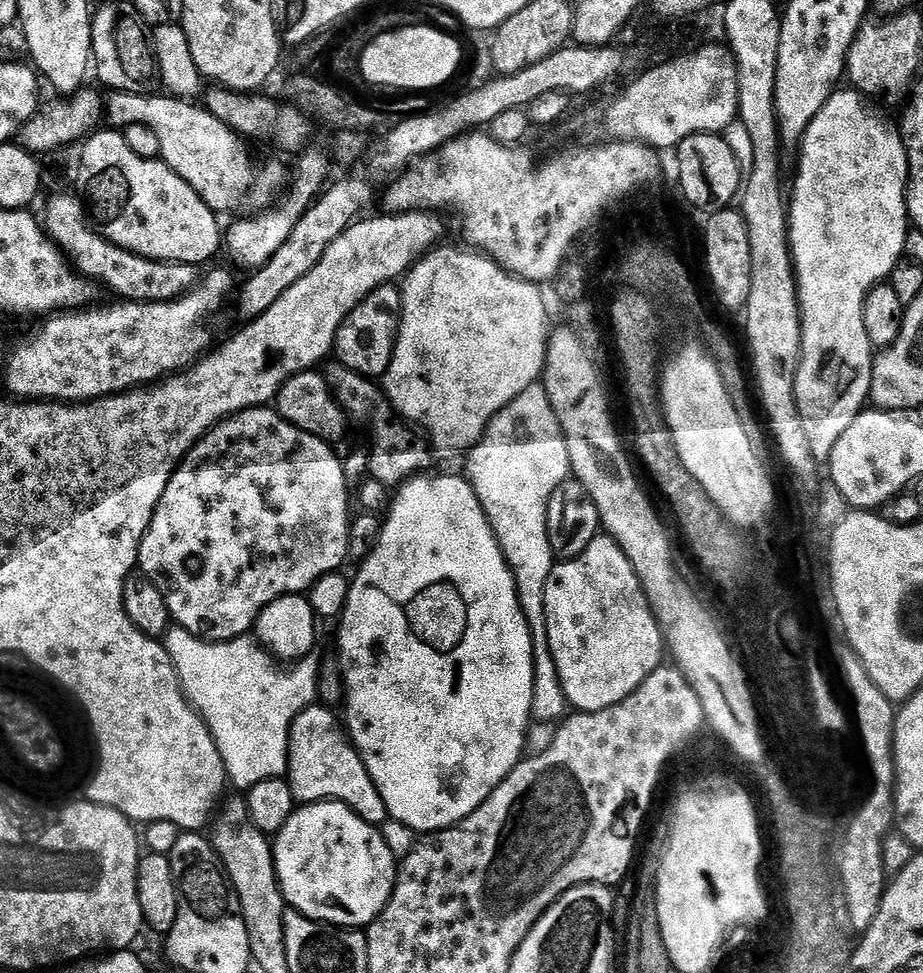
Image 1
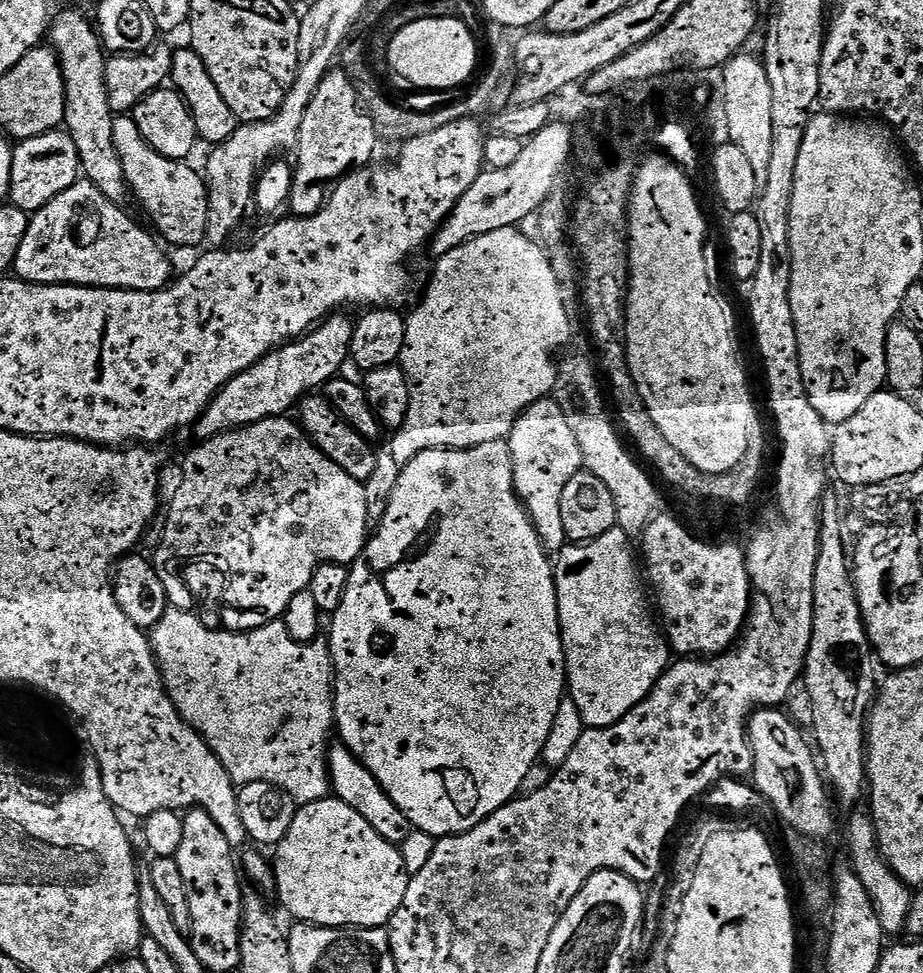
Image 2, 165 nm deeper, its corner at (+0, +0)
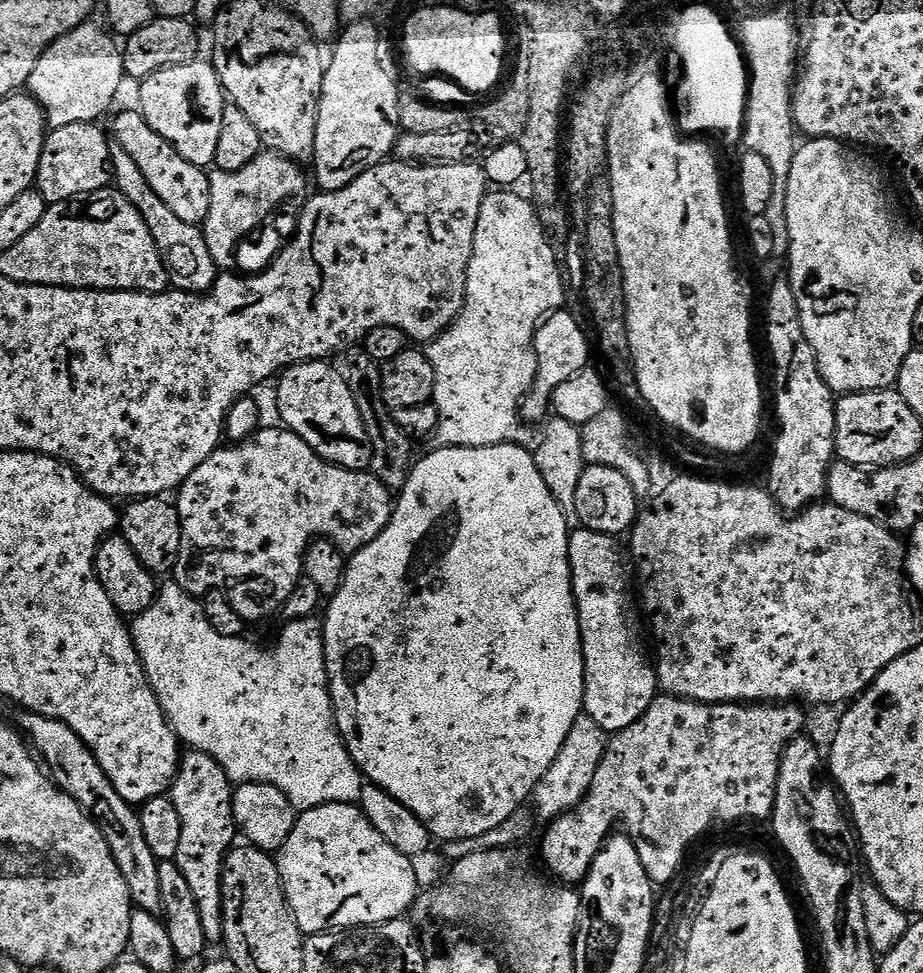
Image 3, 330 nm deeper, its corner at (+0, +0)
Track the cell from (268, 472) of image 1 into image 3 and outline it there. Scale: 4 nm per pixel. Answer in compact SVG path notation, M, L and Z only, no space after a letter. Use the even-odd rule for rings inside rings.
M283 426L275 427L261 427L253 432L251 436L245 437L244 440L229 443L227 445L229 448L227 446L217 448L190 474L190 478L186 478L186 482L180 485L178 495L174 500L180 515L180 538L190 538L196 546L228 546L228 550L232 550L232 554L228 554L228 558L232 556L232 574L244 574L246 578L242 579L242 576L240 576L240 580L237 582L232 578L226 578L226 582L222 580L222 592L223 595L228 595L229 606L244 620L260 620L263 616L268 616L271 612L278 611L291 598L292 591L299 584L302 584L304 552L313 540L317 538L328 540L334 546L338 546L341 552L345 554L360 552L370 542L374 542L374 538L378 538L378 534L382 534L382 530L387 526L390 517L392 517L392 509L394 507L393 493L386 486L382 486L382 482L378 482L378 478L372 475L371 471L355 472L349 468L340 468L336 464L324 460L310 446L306 446L306 442L302 442L302 438L298 438L298 434L289 432Z

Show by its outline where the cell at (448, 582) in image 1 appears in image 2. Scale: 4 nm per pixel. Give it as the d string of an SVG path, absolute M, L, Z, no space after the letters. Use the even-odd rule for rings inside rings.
M504 440L479 444L473 448L443 448L418 454L403 465L390 506L380 525L371 533L362 554L350 566L342 606L331 617L332 675L336 688L334 724L345 748L378 781L382 791L396 804L413 829L433 838L457 836L481 824L490 814L521 791L532 763L544 751L544 743L566 692L566 673L558 656L554 632L544 625L540 608L532 597L532 584L551 585L554 568L549 553L516 495L512 477L512 456Z

